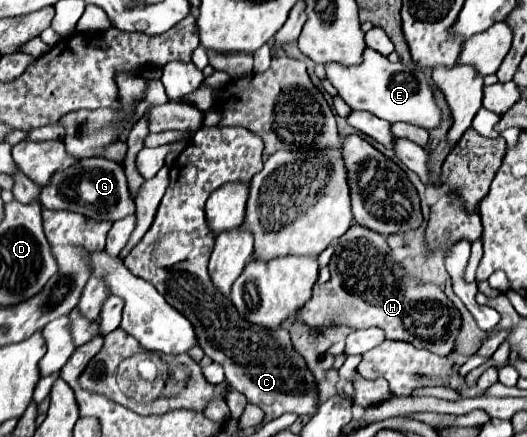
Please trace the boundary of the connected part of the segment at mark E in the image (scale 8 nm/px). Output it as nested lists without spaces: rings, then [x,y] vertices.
[[[365,48],[363,62],[359,66],[325,64],[329,82],[335,86],[339,96],[353,110],[367,110],[387,122],[411,122],[421,128],[435,128],[441,122],[441,110],[433,102],[429,80],[419,68],[403,66],[401,62],[391,64],[383,54]]]

